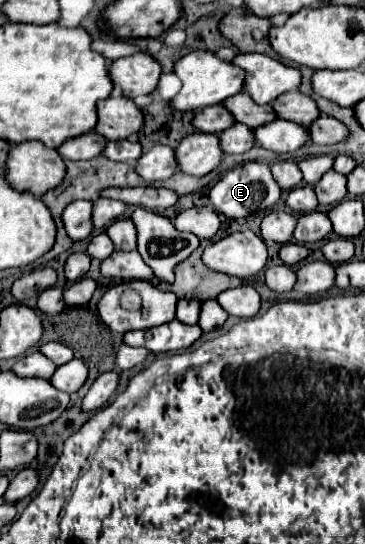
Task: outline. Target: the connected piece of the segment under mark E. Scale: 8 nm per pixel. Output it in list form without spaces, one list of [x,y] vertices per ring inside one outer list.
[[[243,163],[231,171],[227,171],[227,175],[223,179],[219,179],[211,191],[209,191],[209,199],[213,203],[213,207],[233,219],[239,217],[247,217],[253,215],[257,211],[265,211],[271,209],[281,197],[281,187],[279,183],[275,183],[275,177],[271,175],[271,167],[267,163]]]

